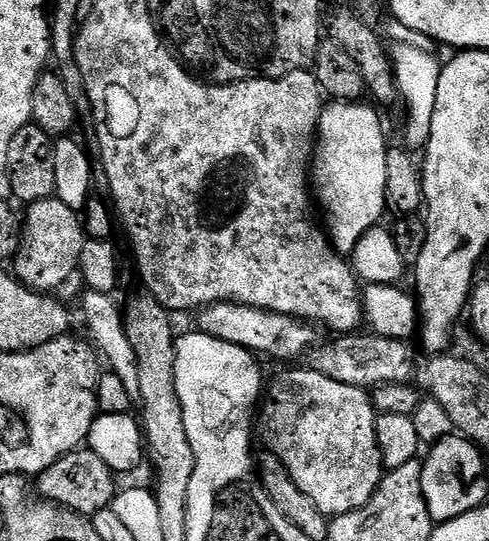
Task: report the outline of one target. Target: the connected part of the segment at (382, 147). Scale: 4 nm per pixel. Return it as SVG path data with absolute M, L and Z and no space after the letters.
M333 100L322 109L311 163L311 186L320 209L321 206L325 209L323 222L327 227L327 237L333 249L342 256L352 255L355 244L359 244L365 233L387 214L385 193L389 151L385 130L381 127L380 116L376 114L378 111L363 103L361 100Z

